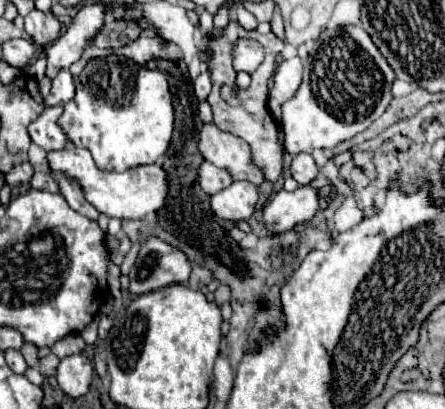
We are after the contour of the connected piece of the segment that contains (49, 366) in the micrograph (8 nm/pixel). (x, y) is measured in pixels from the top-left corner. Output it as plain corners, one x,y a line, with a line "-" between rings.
50,353
46,359
42,359
42,361
40,361
40,373
42,373
44,377
54,375
54,373
56,373
58,363
60,363
60,359
58,359
54,353

